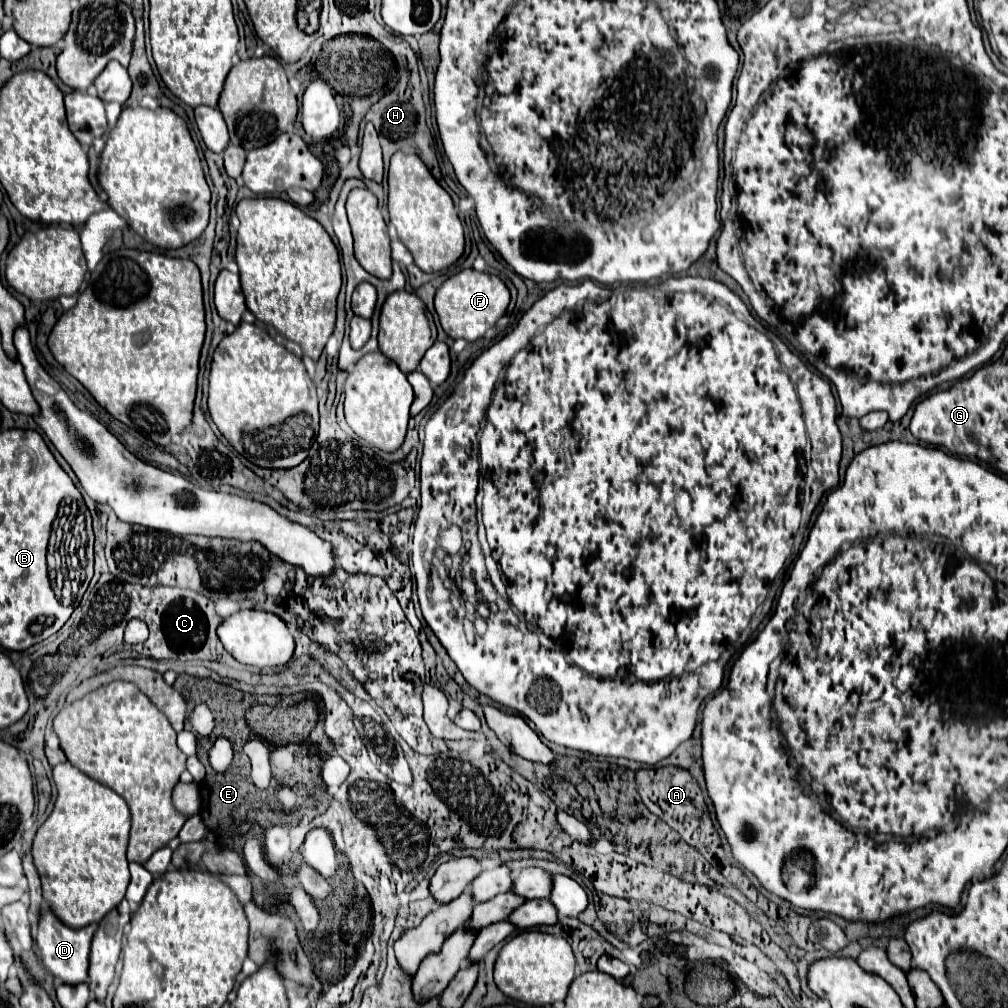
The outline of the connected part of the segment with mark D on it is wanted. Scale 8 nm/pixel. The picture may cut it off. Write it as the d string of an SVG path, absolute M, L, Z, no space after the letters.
M52 910L40 912L38 926L36 926L36 944L40 946L40 960L42 964L58 976L66 984L80 984L88 980L88 956L90 956L90 942L94 932L98 930L98 924L88 924L84 928L70 928L62 924Z

